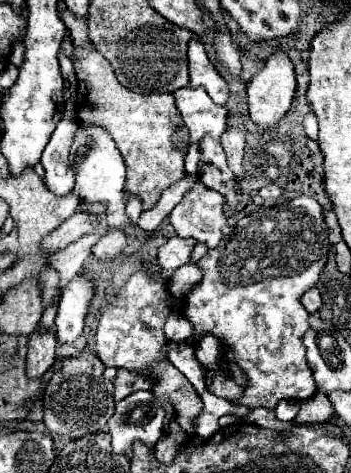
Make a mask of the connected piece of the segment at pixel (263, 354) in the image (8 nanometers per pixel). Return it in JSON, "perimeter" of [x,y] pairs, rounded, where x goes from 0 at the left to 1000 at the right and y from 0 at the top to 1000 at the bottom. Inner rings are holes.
{"perimeter":[[[846,414],[783,436],[744,436],[732,448],[687,461],[647,512],[635,503],[618,524],[595,529],[561,554],[578,571],[578,588],[533,626],[521,626],[516,664],[550,685],[544,715],[556,723],[573,723],[578,710],[601,706],[664,740],[664,765],[704,799],[692,837],[658,846],[670,858],[704,858],[715,867],[732,858],[783,863],[806,841],[858,850],[903,829],[863,727],[863,698],[880,693],[880,660],[852,643],[852,626],[903,600],[937,529],[937,482],[909,427],[880,414]]]}

